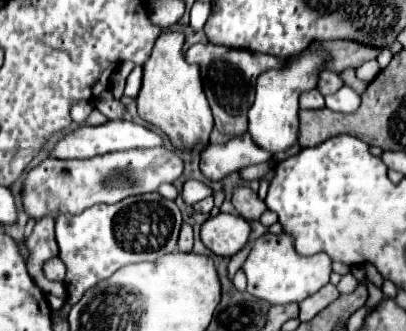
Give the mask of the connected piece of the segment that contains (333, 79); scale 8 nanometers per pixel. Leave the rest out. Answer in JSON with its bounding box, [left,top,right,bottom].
[317,70,345,96]

